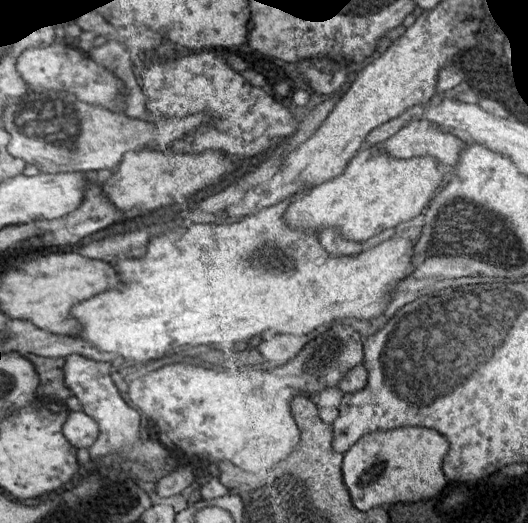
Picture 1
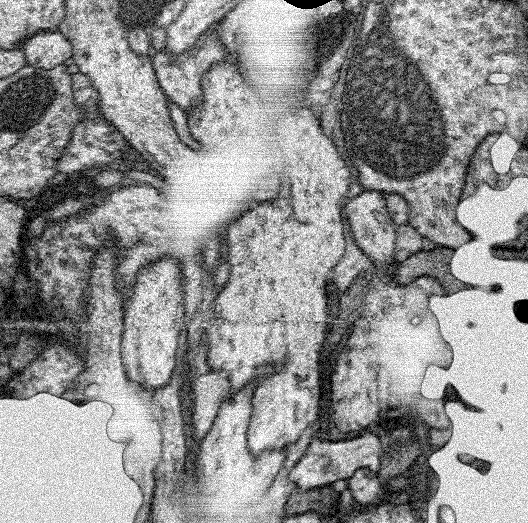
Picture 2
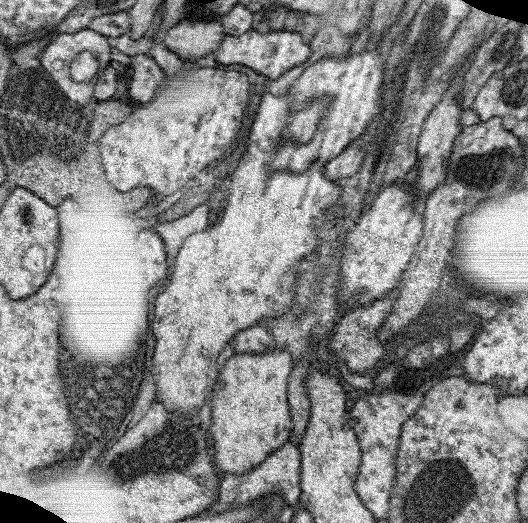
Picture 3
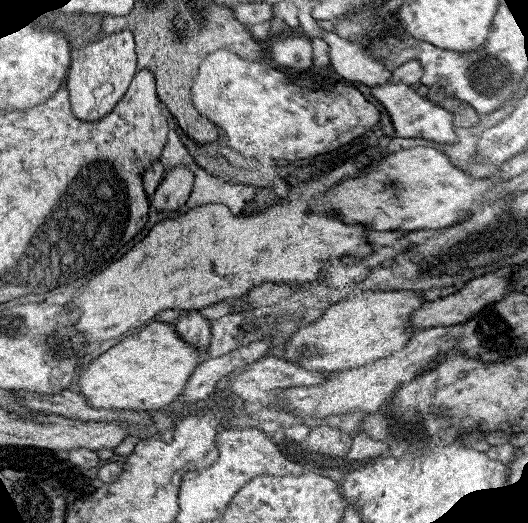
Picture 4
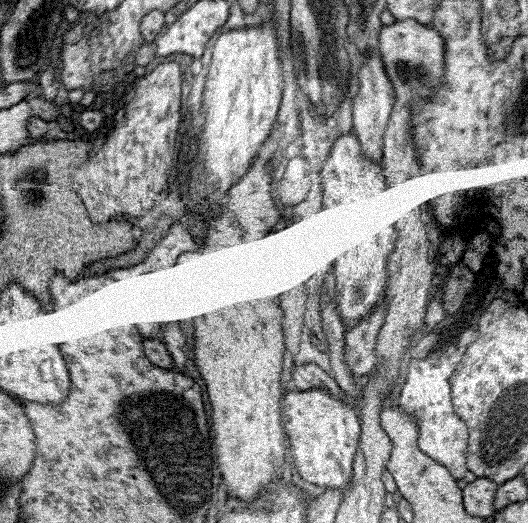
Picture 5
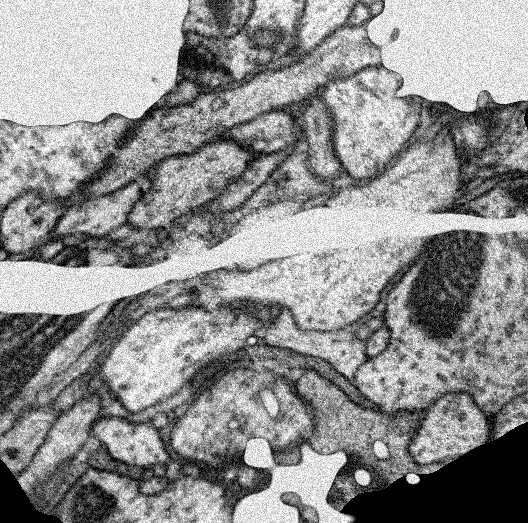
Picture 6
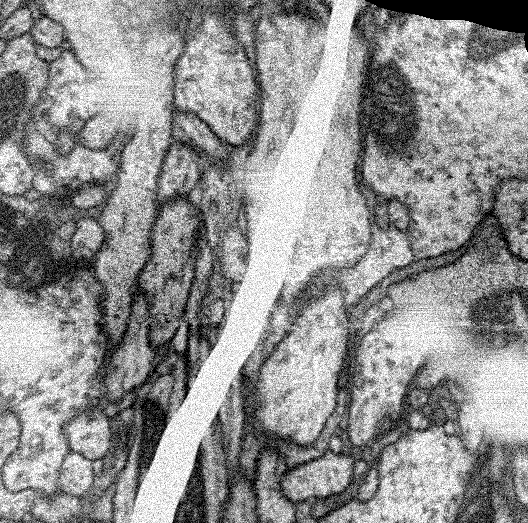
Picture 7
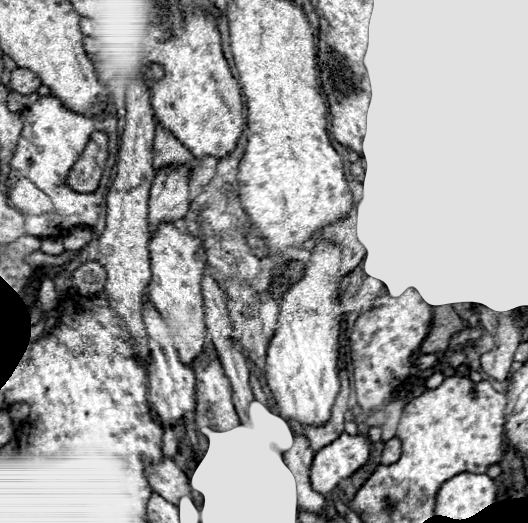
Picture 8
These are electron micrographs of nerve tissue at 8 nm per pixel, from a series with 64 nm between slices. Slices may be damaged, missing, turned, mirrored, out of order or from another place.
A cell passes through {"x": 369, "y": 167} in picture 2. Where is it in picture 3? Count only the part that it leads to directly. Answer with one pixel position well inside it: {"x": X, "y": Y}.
{"x": 51, "y": 377}

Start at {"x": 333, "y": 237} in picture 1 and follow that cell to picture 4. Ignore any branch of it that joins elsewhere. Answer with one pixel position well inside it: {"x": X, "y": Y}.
{"x": 193, "y": 326}

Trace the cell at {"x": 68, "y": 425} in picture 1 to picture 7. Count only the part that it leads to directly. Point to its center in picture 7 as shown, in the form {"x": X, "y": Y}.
{"x": 365, "y": 492}

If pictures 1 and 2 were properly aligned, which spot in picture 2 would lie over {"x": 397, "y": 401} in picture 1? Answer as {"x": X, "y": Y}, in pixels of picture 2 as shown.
{"x": 439, "y": 170}

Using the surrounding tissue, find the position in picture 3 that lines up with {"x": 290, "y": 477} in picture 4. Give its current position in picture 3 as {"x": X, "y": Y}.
{"x": 426, "y": 403}

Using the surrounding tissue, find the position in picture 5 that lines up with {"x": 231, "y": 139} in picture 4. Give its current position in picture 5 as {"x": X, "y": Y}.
{"x": 131, "y": 214}

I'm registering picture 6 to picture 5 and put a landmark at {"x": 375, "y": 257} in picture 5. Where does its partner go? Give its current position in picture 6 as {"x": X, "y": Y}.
{"x": 179, "y": 165}

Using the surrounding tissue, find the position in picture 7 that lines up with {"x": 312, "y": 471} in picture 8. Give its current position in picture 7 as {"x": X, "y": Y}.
{"x": 282, "y": 479}

